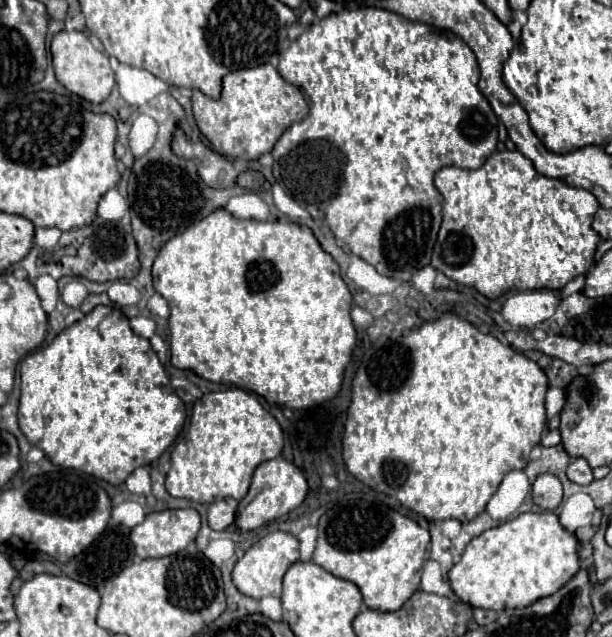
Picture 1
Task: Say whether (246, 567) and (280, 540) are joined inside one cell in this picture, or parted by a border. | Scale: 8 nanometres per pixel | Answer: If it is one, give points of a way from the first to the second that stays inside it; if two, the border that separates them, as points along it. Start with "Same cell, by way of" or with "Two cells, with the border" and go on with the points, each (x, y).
Same cell, by way of (275, 540)

